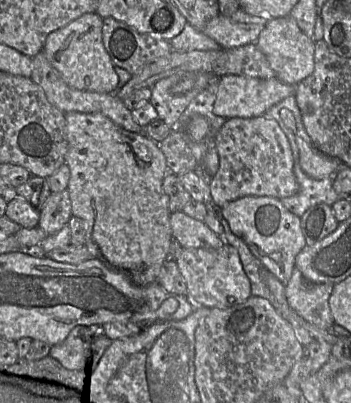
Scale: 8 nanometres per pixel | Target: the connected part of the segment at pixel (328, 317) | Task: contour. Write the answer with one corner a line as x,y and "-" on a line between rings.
294,268
285,294
289,306
304,320
318,327
331,328
334,320
329,298
334,284
317,283
307,279
298,268

